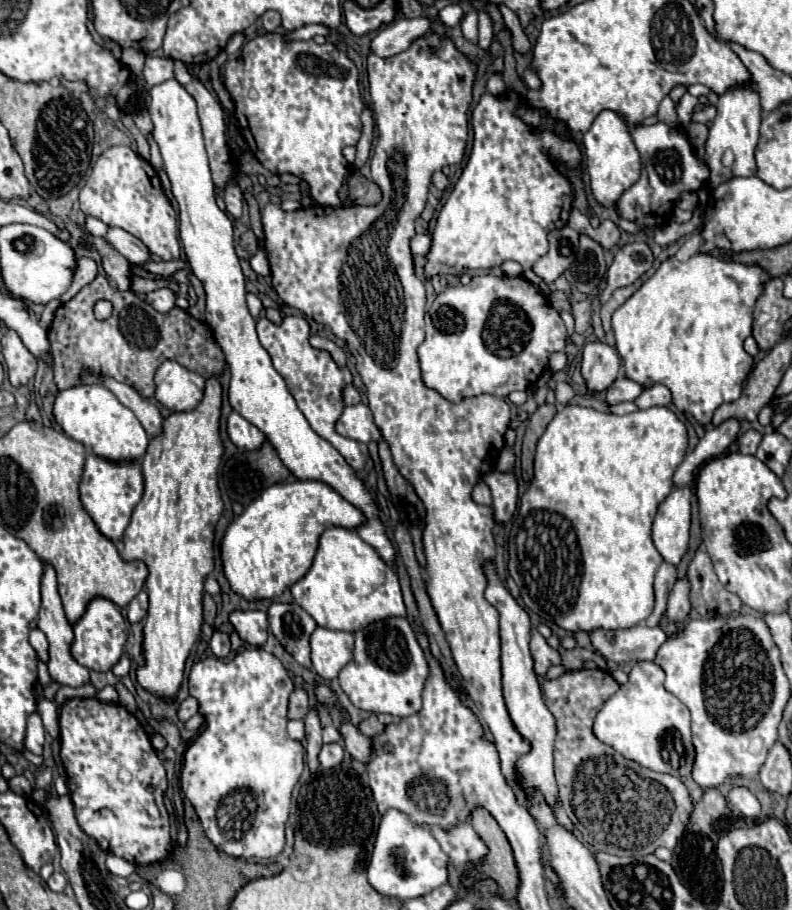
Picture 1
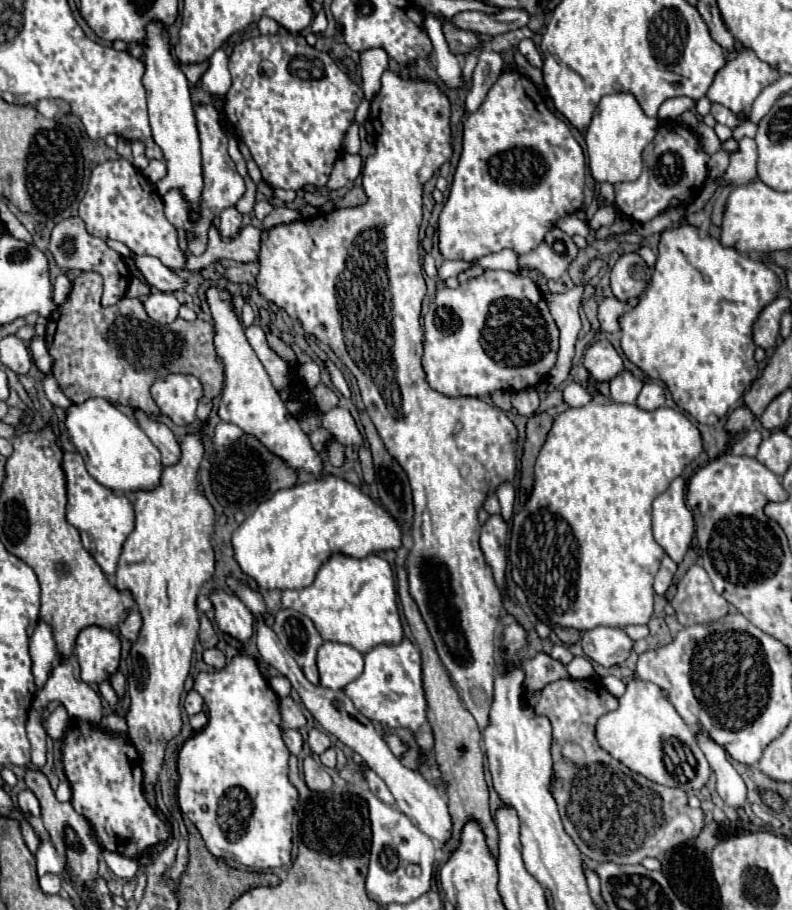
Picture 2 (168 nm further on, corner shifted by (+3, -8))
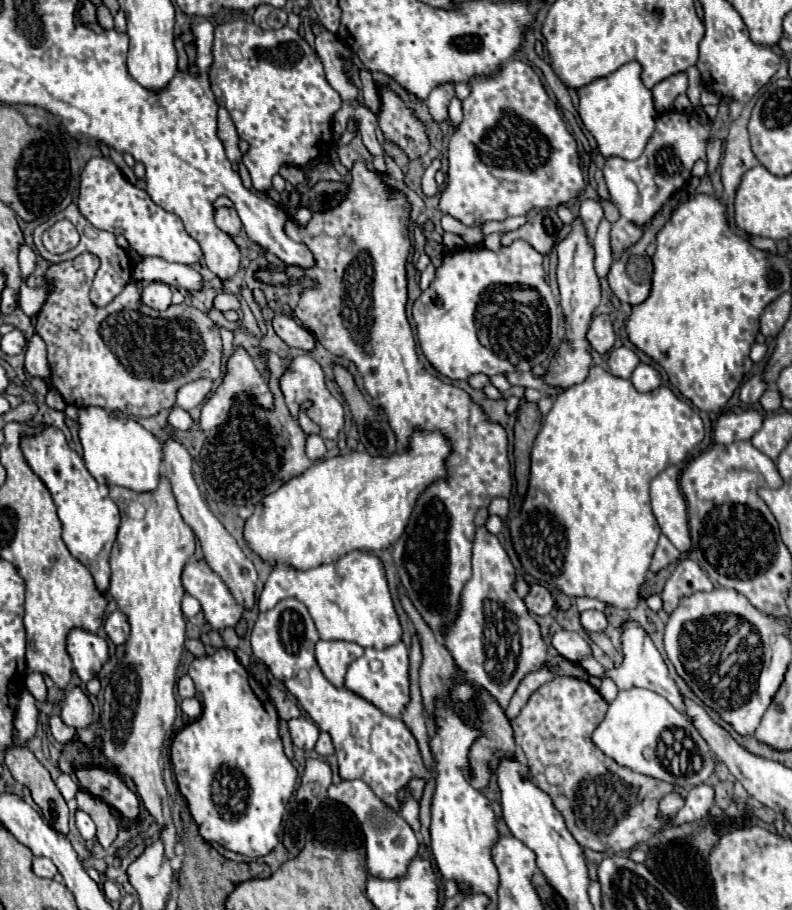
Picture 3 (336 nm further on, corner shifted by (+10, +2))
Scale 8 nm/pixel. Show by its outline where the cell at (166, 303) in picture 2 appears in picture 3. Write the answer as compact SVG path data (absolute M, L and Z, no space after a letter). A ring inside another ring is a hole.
M150 282L142 290L142 302L152 310L166 310L172 300L172 290L164 282Z

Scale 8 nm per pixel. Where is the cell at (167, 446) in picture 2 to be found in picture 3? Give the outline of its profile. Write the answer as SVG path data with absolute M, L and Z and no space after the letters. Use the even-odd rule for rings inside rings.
M168 438L164 444L162 444L162 452L164 452L164 458L162 458L162 474L170 480L172 484L172 492L178 500L178 508L182 512L182 518L184 522L194 530L194 534L198 536L200 544L202 544L202 552L204 552L204 560L208 562L208 566L224 580L224 584L230 588L232 596L236 598L236 602L244 608L244 610L254 610L256 608L256 582L258 582L258 576L256 576L256 570L252 566L252 562L244 556L244 552L240 550L240 546L236 544L236 540L226 532L226 528L212 516L212 512L208 510L206 502L202 500L200 496L200 490L194 482L194 476L192 476L192 458L190 454L186 452L186 448L176 442L174 438Z

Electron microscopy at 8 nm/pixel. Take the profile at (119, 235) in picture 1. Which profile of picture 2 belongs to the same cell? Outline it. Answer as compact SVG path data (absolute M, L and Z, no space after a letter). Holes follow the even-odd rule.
M137 256L135 262L137 262L137 268L141 270L141 274L145 276L147 284L161 292L177 292L187 286L185 278L181 278L177 272L163 266L161 260L157 260L153 256Z

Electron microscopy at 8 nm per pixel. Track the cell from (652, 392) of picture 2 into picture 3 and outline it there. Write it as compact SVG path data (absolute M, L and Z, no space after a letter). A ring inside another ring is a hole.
M638 364L638 368L632 372L630 382L638 392L652 392L660 386L660 374L648 364Z

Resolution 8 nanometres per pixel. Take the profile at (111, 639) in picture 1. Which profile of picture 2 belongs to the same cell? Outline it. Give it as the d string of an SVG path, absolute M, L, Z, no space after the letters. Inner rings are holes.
M89 626L79 632L75 656L81 666L81 678L87 684L99 684L113 676L119 666L121 642L105 628Z

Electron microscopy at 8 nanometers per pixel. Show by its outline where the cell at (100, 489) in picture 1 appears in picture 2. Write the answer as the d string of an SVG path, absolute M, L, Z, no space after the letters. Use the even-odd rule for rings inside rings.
M63 452L61 468L67 482L67 522L79 530L83 548L93 556L101 570L107 576L113 576L117 570L121 546L135 526L135 514L131 510L131 504L125 496L115 494L113 490L101 486L95 478L91 478L79 452Z

